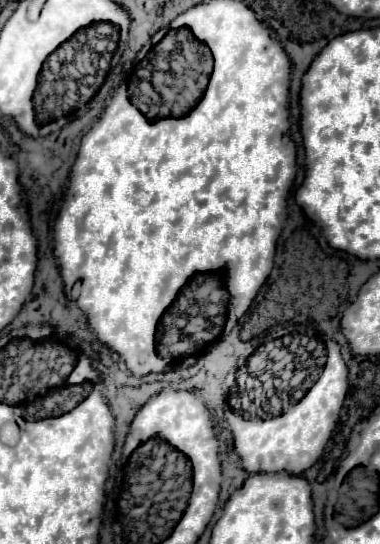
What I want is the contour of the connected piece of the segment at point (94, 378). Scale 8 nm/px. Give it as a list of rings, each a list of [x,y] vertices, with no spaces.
[[[81,355],[79,360],[68,376],[67,385],[78,385],[85,381],[91,381],[97,383],[99,379],[98,372],[94,370],[91,358],[87,355]]]

